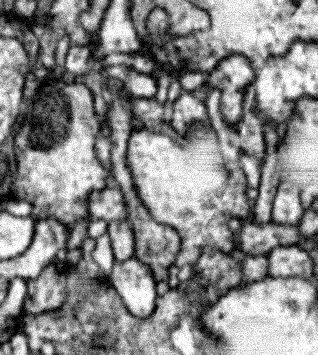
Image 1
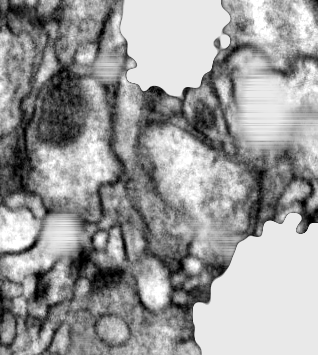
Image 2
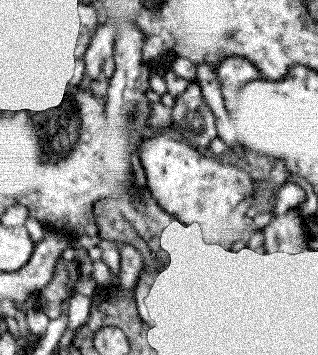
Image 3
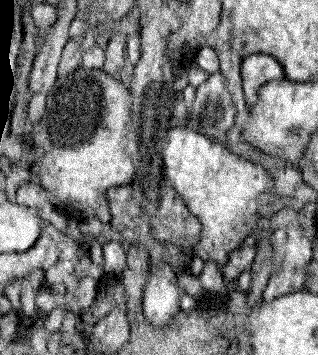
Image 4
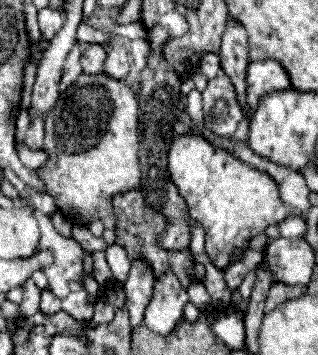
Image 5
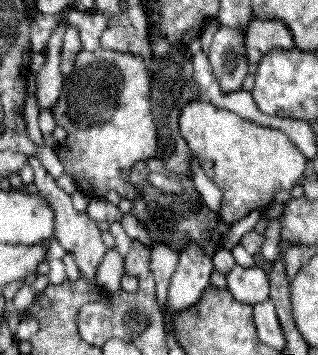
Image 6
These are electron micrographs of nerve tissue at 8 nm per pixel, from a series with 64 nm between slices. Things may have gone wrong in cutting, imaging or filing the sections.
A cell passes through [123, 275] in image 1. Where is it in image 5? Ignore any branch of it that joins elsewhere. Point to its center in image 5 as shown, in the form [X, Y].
[167, 310]

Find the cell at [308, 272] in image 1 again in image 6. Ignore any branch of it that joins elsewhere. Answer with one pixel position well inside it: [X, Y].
[295, 257]

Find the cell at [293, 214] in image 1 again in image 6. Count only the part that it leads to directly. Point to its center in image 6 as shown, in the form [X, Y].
[305, 223]

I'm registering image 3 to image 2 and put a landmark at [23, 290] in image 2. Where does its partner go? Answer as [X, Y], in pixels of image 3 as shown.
[21, 307]

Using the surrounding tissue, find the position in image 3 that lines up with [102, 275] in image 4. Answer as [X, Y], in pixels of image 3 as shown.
[96, 291]

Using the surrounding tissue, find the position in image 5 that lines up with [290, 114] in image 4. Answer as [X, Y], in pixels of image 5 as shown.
[294, 120]

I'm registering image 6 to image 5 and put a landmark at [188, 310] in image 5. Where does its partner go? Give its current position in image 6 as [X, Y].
[211, 274]

